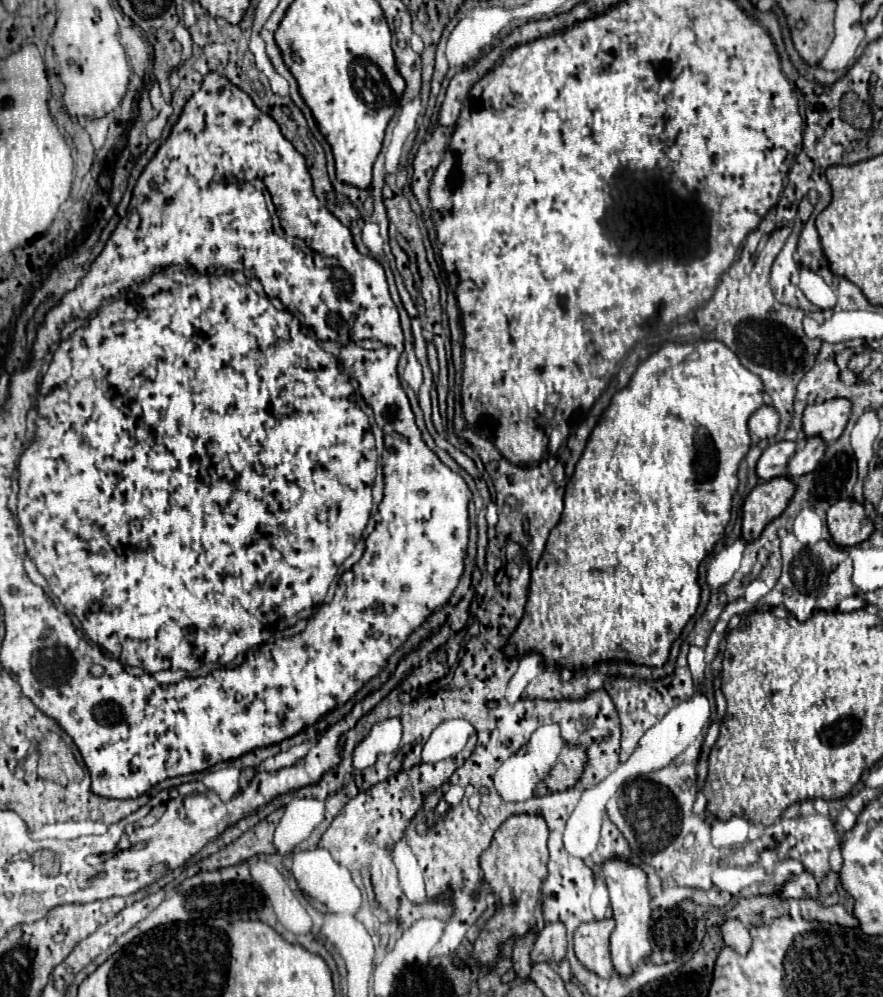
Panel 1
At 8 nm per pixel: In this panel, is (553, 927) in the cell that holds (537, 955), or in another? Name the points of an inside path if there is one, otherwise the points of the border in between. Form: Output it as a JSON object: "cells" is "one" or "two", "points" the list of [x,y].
{"cells":"one","points":[[544,941]]}

